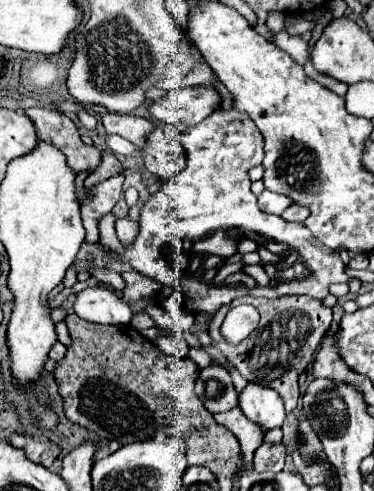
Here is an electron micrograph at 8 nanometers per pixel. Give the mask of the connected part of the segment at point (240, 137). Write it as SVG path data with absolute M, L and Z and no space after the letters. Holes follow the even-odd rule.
M219 109L213 117L207 117L201 125L181 131L181 143L187 149L187 169L181 171L174 179L165 180L155 195L147 199L141 207L139 233L131 245L125 245L121 253L111 251L113 259L129 263L135 271L159 281L165 291L179 291L183 295L185 311L191 315L203 315L211 323L219 307L229 305L235 297L247 295L245 287L215 285L207 281L207 269L199 263L191 263L191 253L181 249L181 241L199 241L215 231L239 229L243 233L257 233L261 237L279 241L295 249L307 269L303 281L291 281L275 287L257 287L261 297L283 297L283 295L309 295L313 299L323 299L329 293L331 283L349 281L345 273L345 263L337 251L321 245L303 225L287 223L277 215L263 213L257 207L257 197L251 193L249 169L261 165L263 161L263 137L249 117L237 113L235 109ZM163 186L163 187L162 187ZM183 277L183 287L181 287Z

